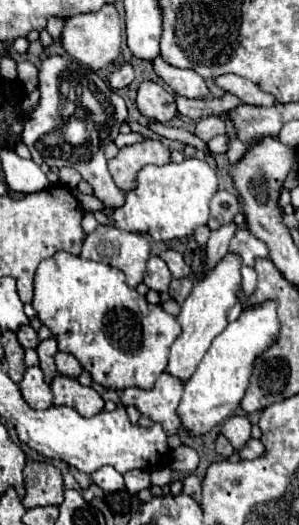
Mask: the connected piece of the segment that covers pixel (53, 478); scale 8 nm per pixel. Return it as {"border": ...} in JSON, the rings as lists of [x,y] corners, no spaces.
{"border":[[[29,461],[25,467],[25,497],[27,509],[39,505],[61,505],[63,501],[63,477],[61,469],[45,461]]]}

